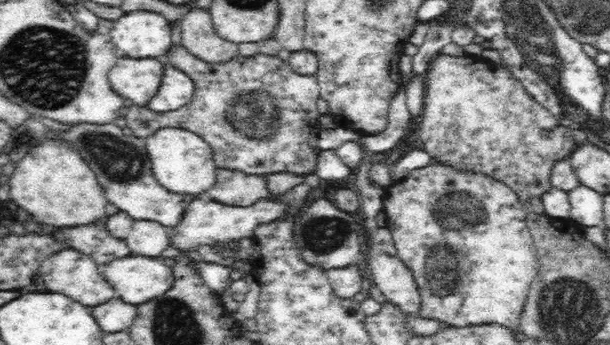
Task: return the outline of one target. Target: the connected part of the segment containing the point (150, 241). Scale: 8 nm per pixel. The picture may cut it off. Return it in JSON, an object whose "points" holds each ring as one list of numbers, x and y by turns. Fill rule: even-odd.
{"points":[[134,220,130,235,125,239,132,255,158,258,168,247,170,228,157,221]]}

